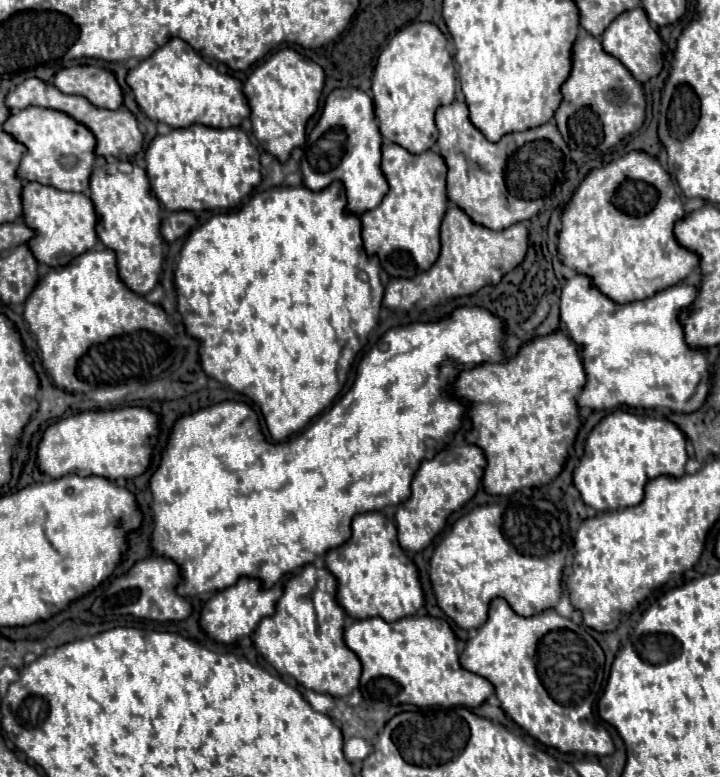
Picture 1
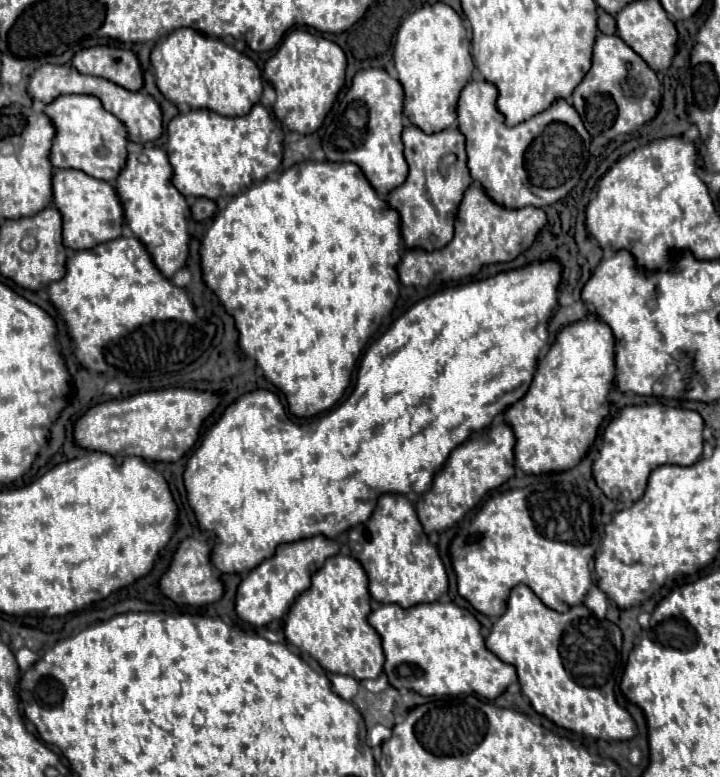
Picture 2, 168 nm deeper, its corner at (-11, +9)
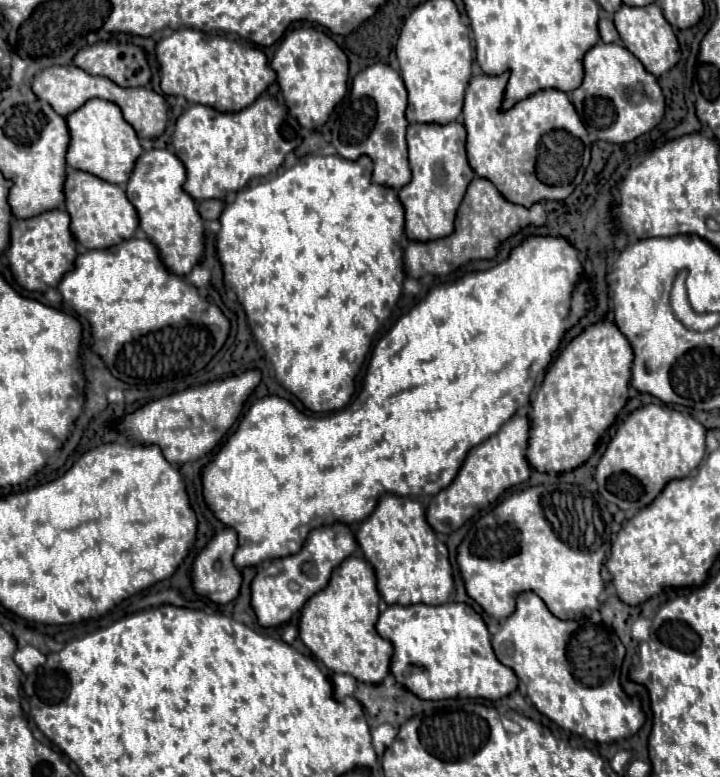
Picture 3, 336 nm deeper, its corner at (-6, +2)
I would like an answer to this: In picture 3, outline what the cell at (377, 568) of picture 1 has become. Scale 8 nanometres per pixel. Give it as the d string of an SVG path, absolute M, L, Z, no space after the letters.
M384 494L354 536L362 556L376 572L378 592L386 604L444 604L450 598L454 578L448 550L436 540L436 534L426 522L424 508L416 500Z

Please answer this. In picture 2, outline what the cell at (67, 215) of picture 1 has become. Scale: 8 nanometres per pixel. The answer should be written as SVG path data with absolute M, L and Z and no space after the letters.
M77 169L53 171L53 201L63 215L63 243L69 249L91 249L99 243L117 239L123 231L123 205L115 187L107 181L89 177Z

